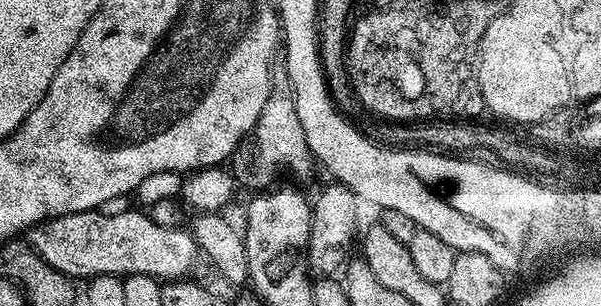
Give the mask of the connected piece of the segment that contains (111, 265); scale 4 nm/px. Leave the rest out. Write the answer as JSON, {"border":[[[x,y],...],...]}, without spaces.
{"border":[[[96,209],[49,218],[29,231],[28,241],[52,268],[75,280],[89,280],[101,274],[143,274],[159,280],[178,280],[189,275],[186,273],[193,268],[194,257],[200,254],[195,235],[189,229],[156,224],[149,213],[138,210],[102,214],[106,212]]]}

